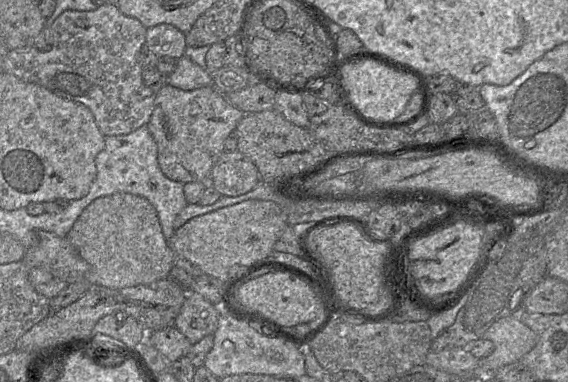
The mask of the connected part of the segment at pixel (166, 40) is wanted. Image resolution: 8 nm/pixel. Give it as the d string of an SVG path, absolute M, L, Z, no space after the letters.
M159 24L147 29L145 45L157 56L179 59L185 55L186 34L171 24Z

